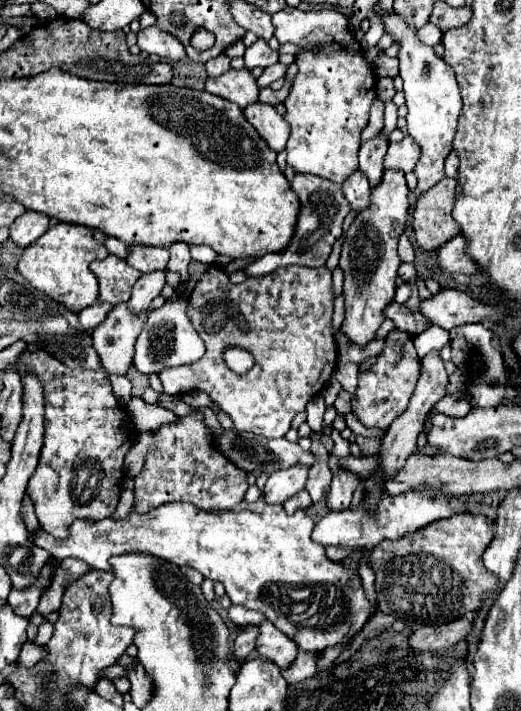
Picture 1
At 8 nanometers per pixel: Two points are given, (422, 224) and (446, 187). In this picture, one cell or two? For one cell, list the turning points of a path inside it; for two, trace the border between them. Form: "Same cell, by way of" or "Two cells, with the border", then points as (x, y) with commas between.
Same cell, by way of (426, 202)

